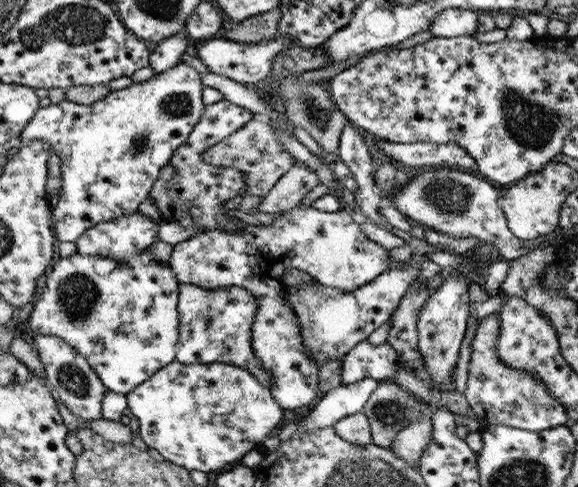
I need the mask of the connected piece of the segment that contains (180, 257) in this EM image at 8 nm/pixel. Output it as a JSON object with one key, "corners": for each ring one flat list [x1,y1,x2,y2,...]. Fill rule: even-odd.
{"corners":[[296,203,288,211,280,213,280,217,268,226,254,226,244,222,240,227,240,233,220,229,204,230,188,240,173,245,169,263,179,283,190,283,204,289,246,288,256,296,258,311,251,329,251,347,257,364,269,373,272,380,270,393,283,410,308,409,319,399,321,387,318,385,320,367,309,356,308,347,305,346,301,336,303,330,296,321,296,313,284,298,286,286,282,283,282,272,286,268,298,268,310,274,317,283,338,288,342,292,352,292,372,282,390,267,390,252,389,249,366,236,360,228,361,226,352,219,349,211,322,212,312,206]]}

